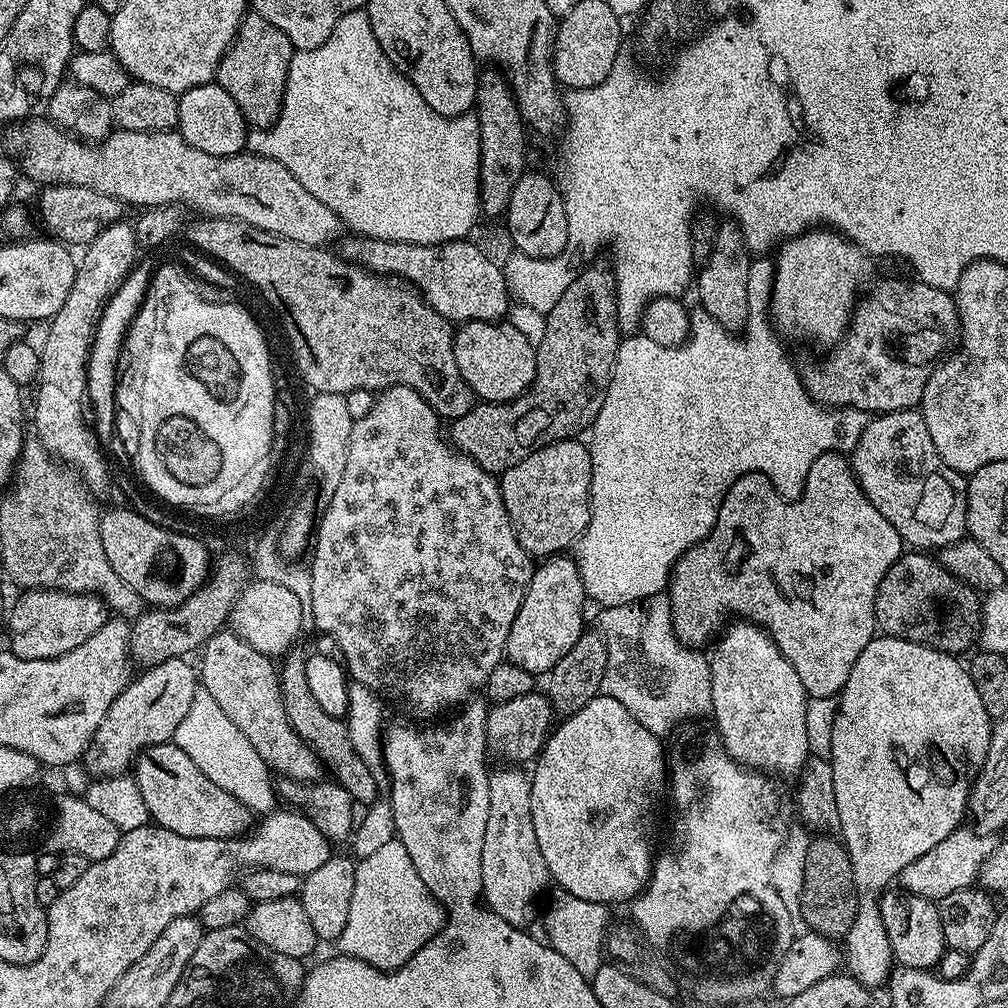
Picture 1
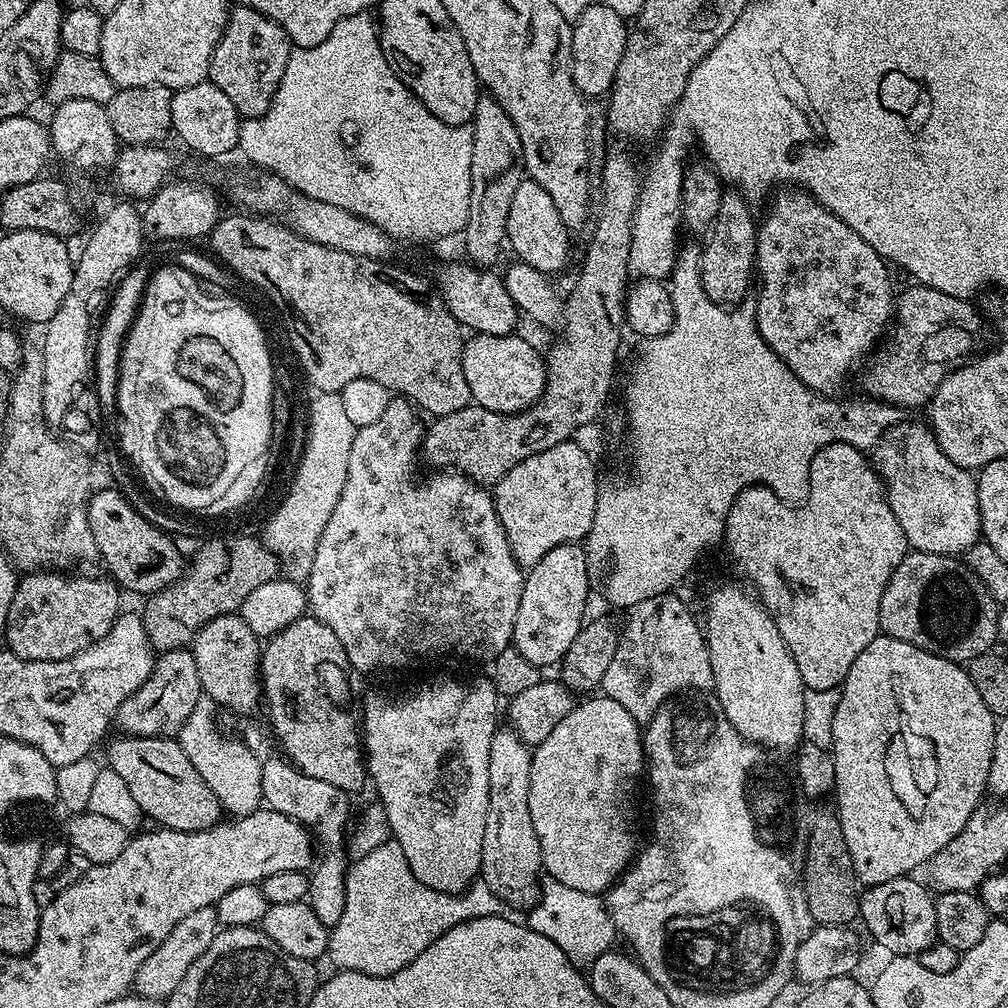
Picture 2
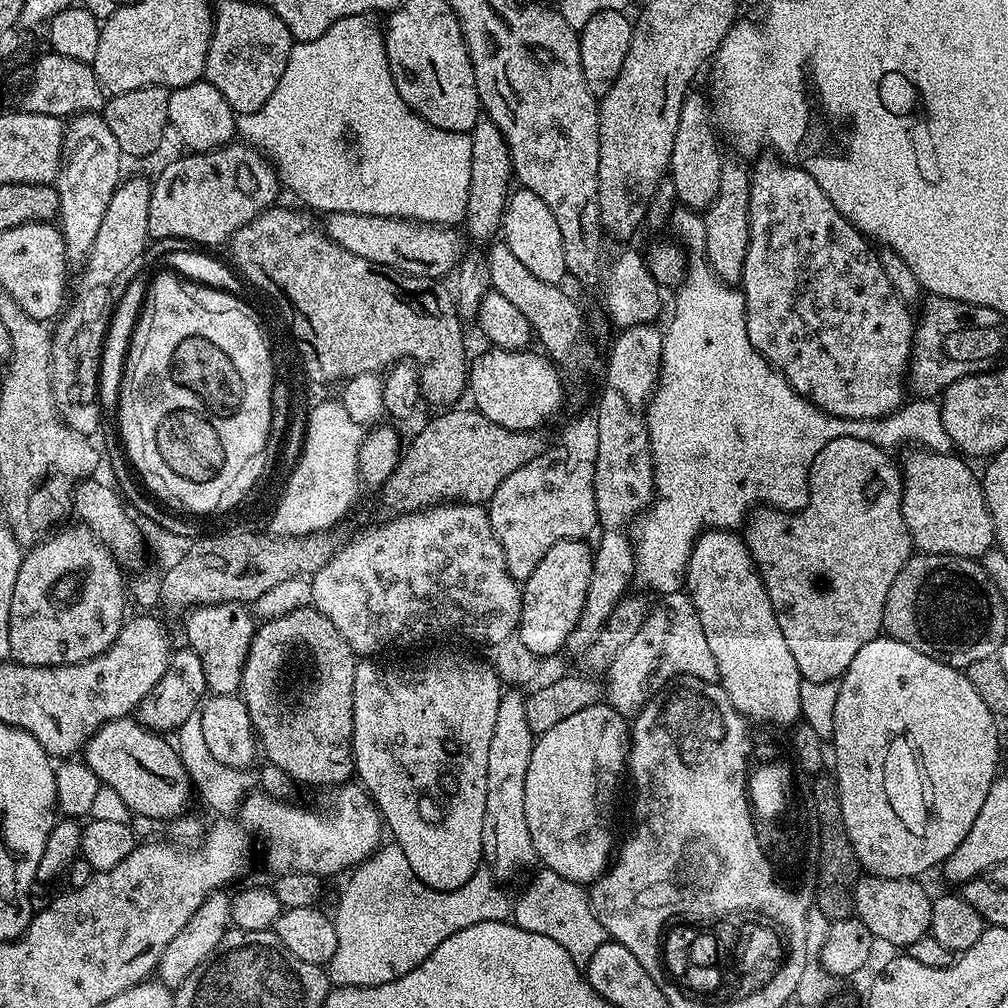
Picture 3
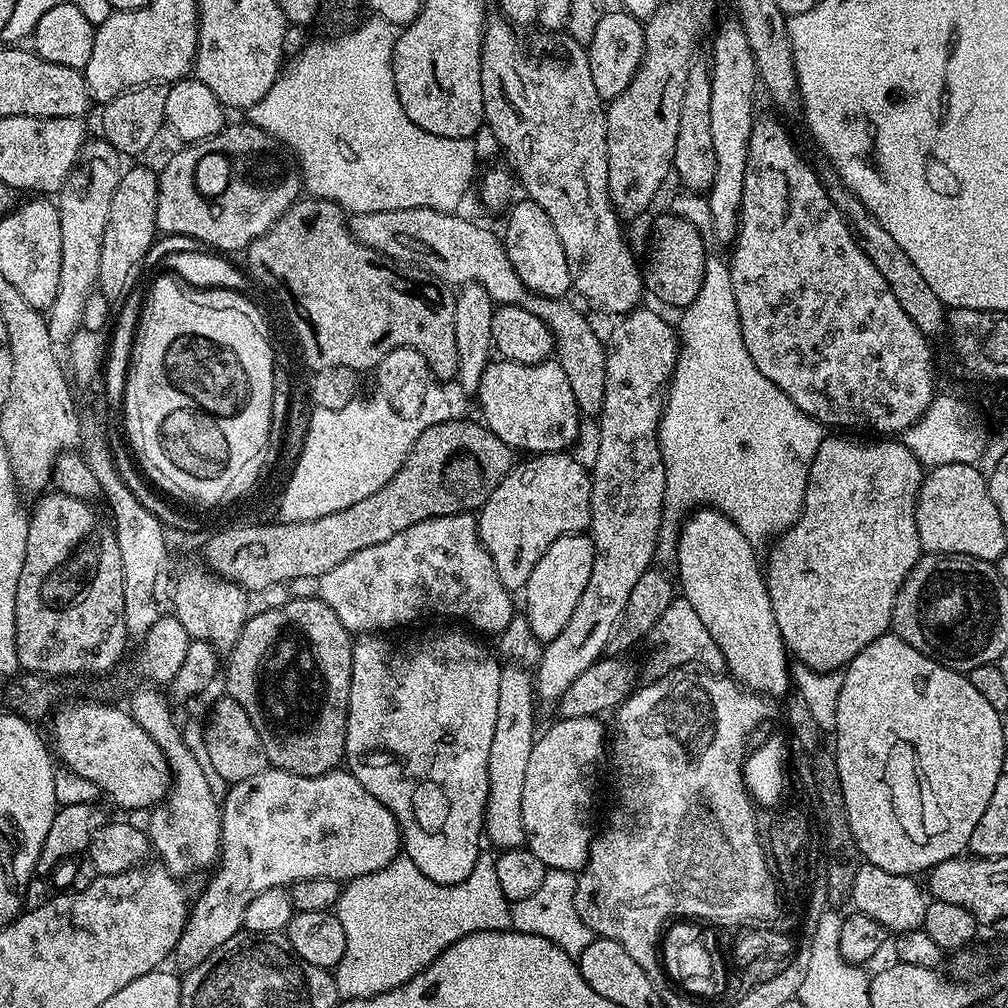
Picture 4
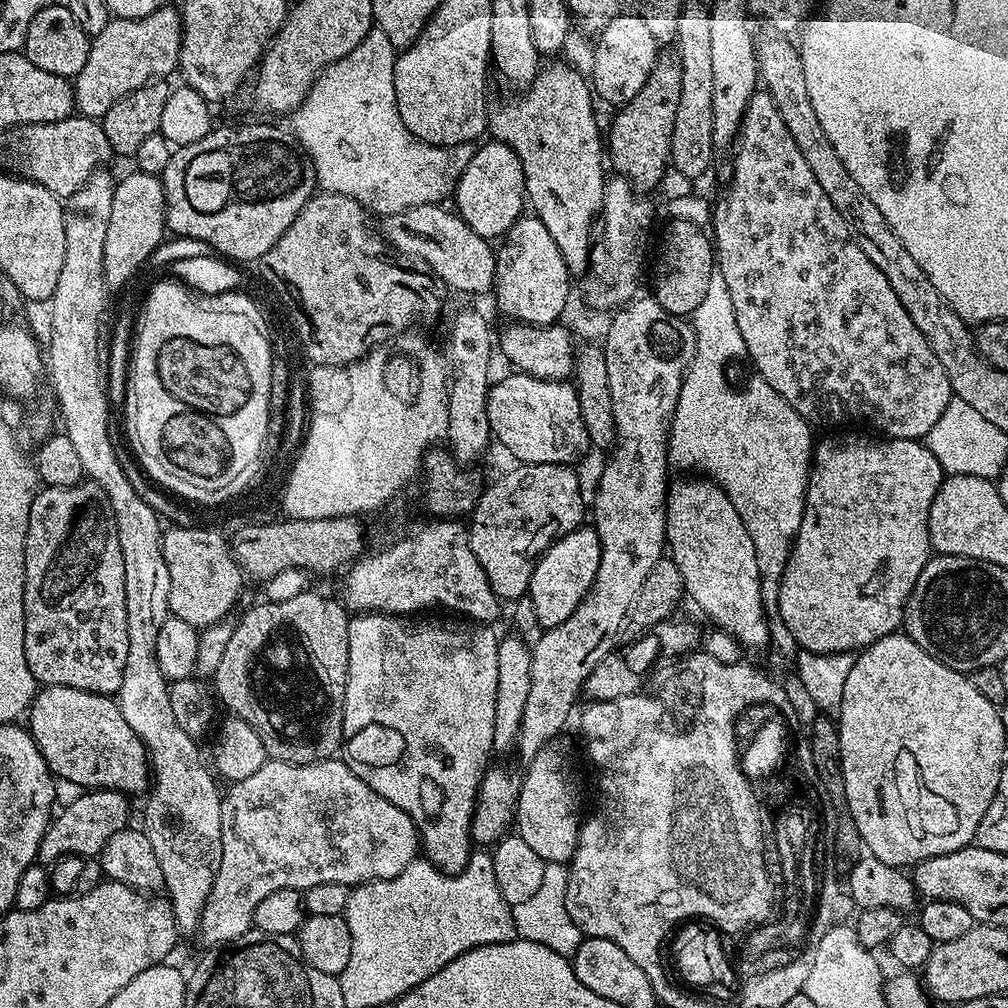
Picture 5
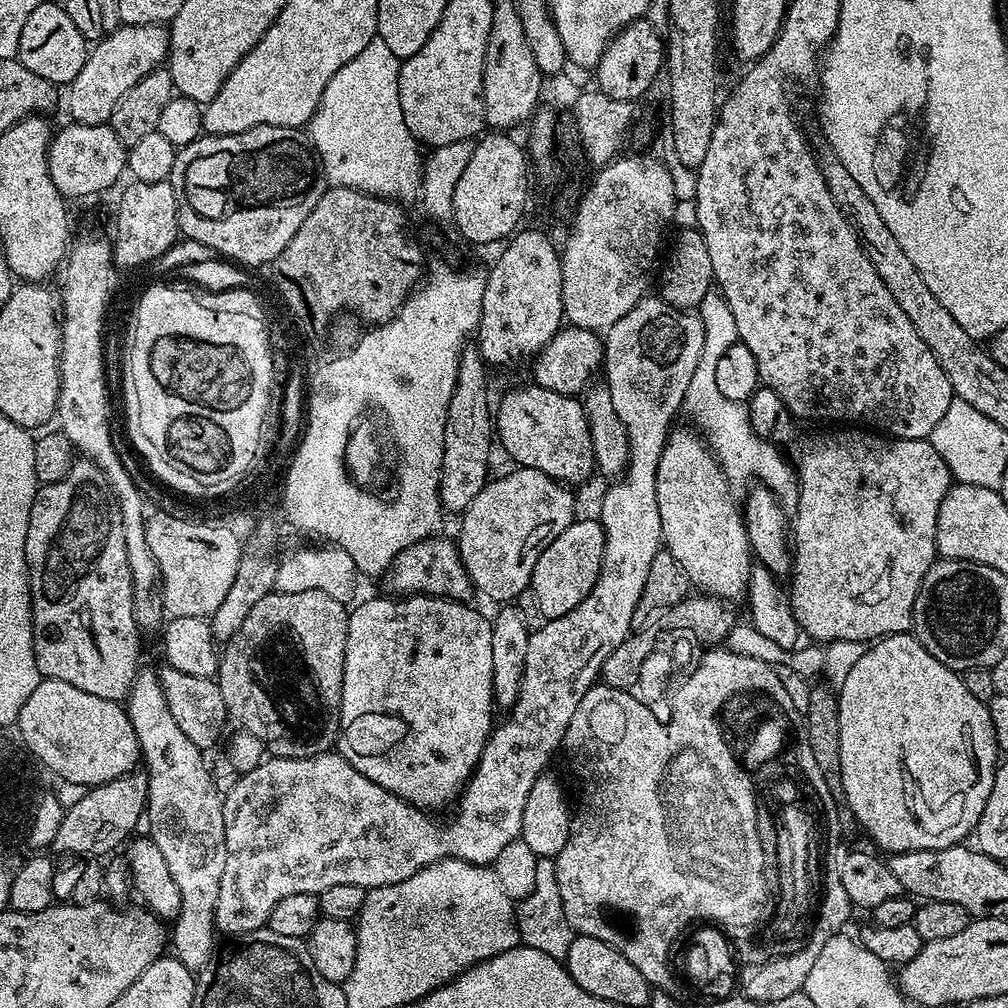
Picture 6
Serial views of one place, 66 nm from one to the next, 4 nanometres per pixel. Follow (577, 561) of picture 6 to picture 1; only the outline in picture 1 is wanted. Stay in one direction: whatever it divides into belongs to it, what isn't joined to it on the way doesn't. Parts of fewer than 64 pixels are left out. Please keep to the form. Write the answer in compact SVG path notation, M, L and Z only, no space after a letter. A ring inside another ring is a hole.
M568 554L541 559L535 565L518 618L514 618L514 626L510 626L504 647L507 659L533 674L551 672L562 654L566 654L586 631L583 604L586 604L586 597L575 559Z

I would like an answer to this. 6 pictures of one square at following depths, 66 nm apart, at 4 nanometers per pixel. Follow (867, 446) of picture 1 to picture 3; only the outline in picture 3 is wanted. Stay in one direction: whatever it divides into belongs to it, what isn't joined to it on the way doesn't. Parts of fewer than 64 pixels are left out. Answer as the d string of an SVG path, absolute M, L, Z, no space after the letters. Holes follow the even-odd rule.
M912 450L908 457L902 460L902 475L904 478L904 493L902 502L902 518L906 518L906 526L912 531L912 543L921 553L934 556L967 556L969 558L983 557L987 550L993 547L996 531L992 525L992 515L984 497L984 486L979 475L972 473L967 459L948 452L929 452L927 450Z

